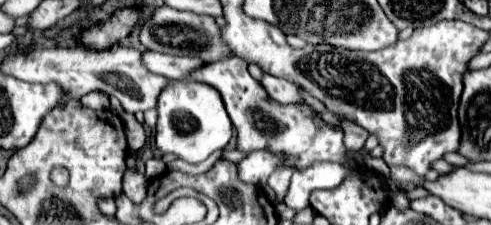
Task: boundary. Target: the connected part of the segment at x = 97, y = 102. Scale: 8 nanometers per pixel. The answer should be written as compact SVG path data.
M91 92L81 98L82 104L94 110L109 109L110 103L108 96L97 92Z

